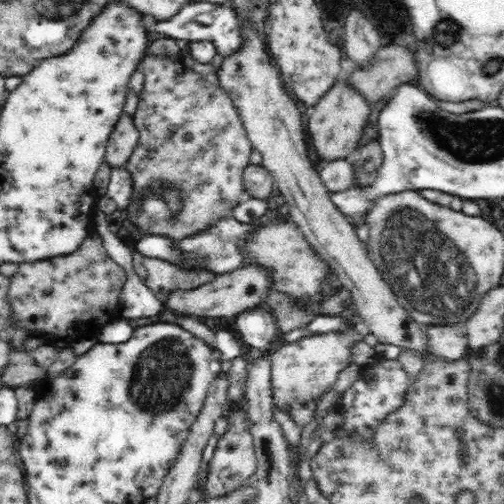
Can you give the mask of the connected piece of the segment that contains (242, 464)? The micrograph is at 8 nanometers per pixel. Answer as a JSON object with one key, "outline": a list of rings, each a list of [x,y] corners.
{"outline":[[[242,409],[230,412],[229,429],[217,440],[216,452],[213,453],[214,458],[208,466],[210,472],[208,472],[208,484],[206,484],[206,492],[208,496],[212,496],[212,499],[224,497],[226,492],[232,493],[232,490],[242,487],[242,484],[245,484],[245,481],[256,472],[257,456],[249,426],[243,426],[244,418],[247,418],[247,412]]]}

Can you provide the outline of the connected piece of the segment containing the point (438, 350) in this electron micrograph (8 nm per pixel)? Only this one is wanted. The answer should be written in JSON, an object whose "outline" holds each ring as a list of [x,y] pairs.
{"outline":[[[429,325],[426,329],[427,347],[436,356],[447,361],[460,360],[468,356],[470,348],[462,325]]]}

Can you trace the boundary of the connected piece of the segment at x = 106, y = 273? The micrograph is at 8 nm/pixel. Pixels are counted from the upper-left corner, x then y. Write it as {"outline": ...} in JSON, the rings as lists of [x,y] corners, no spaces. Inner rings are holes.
{"outline":[[[89,233],[72,254],[20,263],[8,279],[12,320],[33,335],[53,335],[72,343],[77,334],[122,317],[119,294],[127,279],[125,269],[110,258],[98,234]]]}

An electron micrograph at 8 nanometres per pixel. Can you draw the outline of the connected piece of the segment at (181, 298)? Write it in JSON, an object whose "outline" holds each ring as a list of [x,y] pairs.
{"outline":[[[244,264],[236,270],[217,274],[209,283],[202,286],[193,289],[177,289],[173,293],[168,293],[164,298],[164,305],[178,312],[180,316],[233,318],[247,309],[263,306],[270,290],[272,290],[271,275],[263,270],[263,267]]]}

